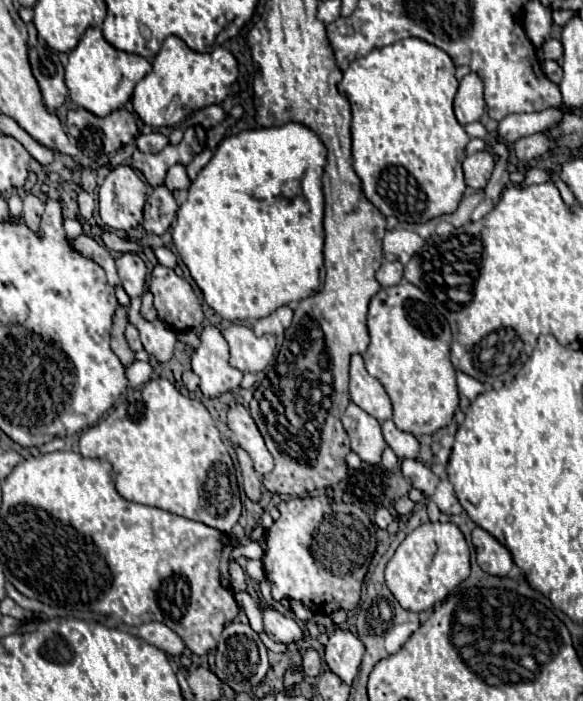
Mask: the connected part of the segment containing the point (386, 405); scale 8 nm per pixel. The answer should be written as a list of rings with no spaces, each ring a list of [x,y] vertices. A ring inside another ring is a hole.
[[[351,355],[351,383],[349,383],[349,395],[355,405],[359,405],[363,411],[373,415],[377,421],[391,419],[391,401],[385,393],[383,385],[371,377],[363,365],[361,355]]]

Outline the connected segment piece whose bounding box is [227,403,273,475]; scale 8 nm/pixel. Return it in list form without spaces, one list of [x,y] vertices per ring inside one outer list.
[[[237,403],[227,413],[227,425],[233,431],[237,445],[243,447],[251,455],[251,459],[255,463],[255,471],[259,475],[267,475],[273,469],[273,457],[267,451],[265,441],[263,441],[259,429],[255,425],[251,413],[243,405]]]

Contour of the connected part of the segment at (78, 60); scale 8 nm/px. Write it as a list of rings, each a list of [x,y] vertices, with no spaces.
[[[89,27],[79,41],[79,45],[69,53],[69,63],[65,67],[65,83],[75,105],[105,117],[115,109],[121,109],[133,95],[133,87],[149,73],[151,63],[133,53],[125,53],[109,45],[99,27]]]

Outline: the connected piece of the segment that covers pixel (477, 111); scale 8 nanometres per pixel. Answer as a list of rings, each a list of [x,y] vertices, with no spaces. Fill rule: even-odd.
[[[469,73],[461,79],[459,91],[455,95],[455,117],[461,125],[479,121],[479,117],[485,111],[485,99],[483,99],[483,81]]]

